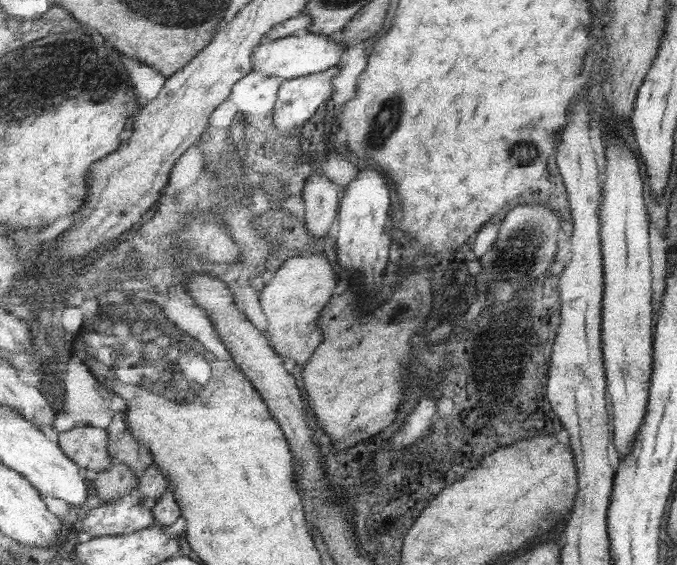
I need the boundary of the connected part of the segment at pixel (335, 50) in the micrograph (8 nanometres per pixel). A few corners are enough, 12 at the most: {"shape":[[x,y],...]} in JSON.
{"shape":[[301,13],[253,50],[253,71],[284,81],[343,62],[343,33],[308,32]]}

